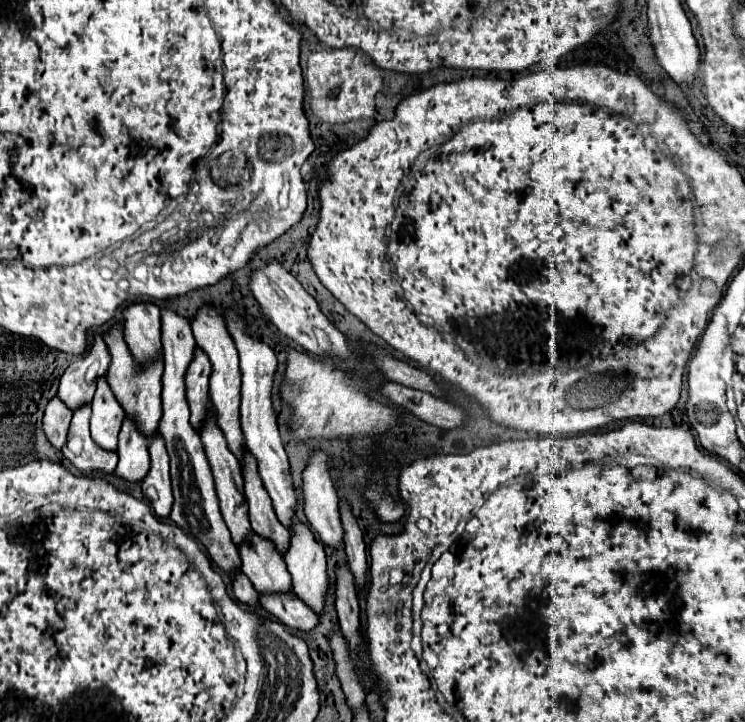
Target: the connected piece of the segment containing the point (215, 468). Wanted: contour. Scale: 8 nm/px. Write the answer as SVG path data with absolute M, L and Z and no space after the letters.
M211 411L211 417L207 417L207 429L203 429L203 433L201 433L201 441L203 441L205 453L207 453L207 459L211 463L213 477L215 477L215 489L217 489L217 497L219 497L223 519L225 519L229 531L231 531L233 543L237 547L241 547L249 539L249 535L253 533L251 523L249 523L249 513L247 513L247 499L245 499L245 493L243 493L241 465L239 465L239 461L235 461L235 455L227 449L227 443L225 443L225 437L223 437L221 429L215 425L213 411Z

